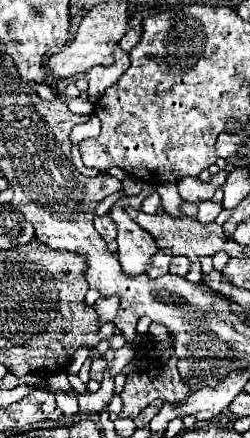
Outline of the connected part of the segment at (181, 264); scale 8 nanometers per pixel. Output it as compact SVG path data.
M174 256L170 262L170 272L184 276L188 272L188 266L190 266L190 260L186 256Z

